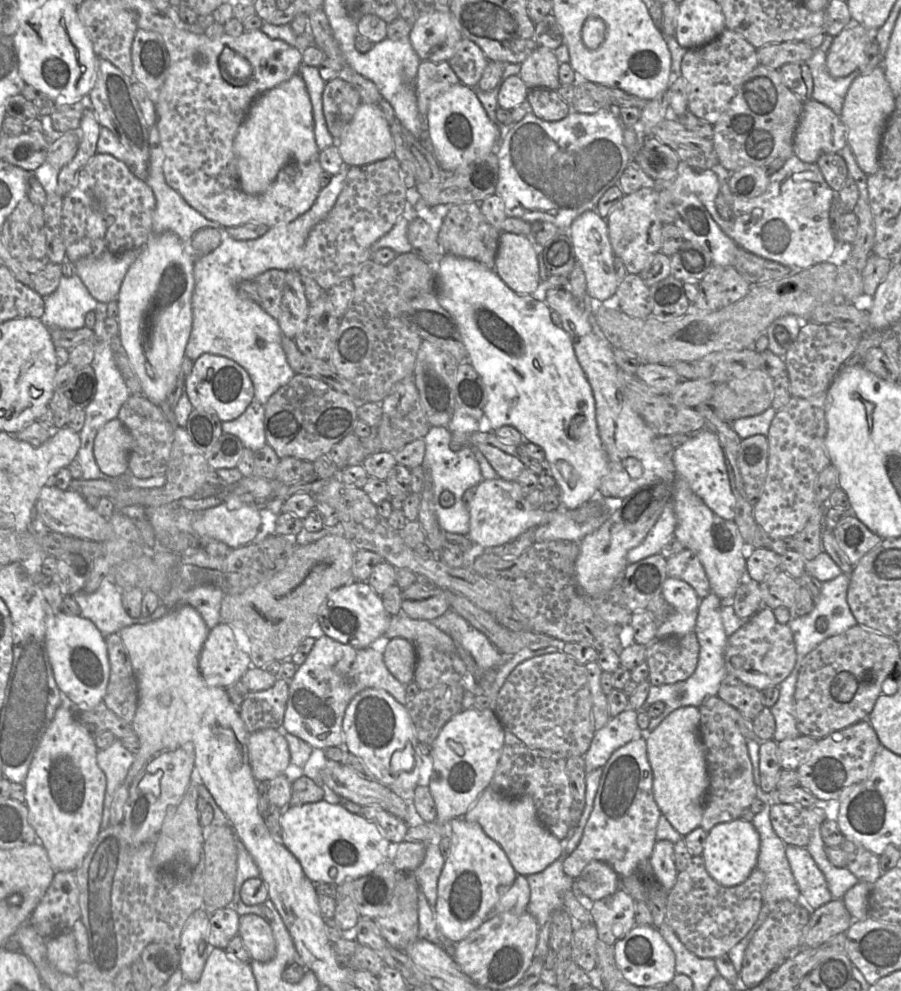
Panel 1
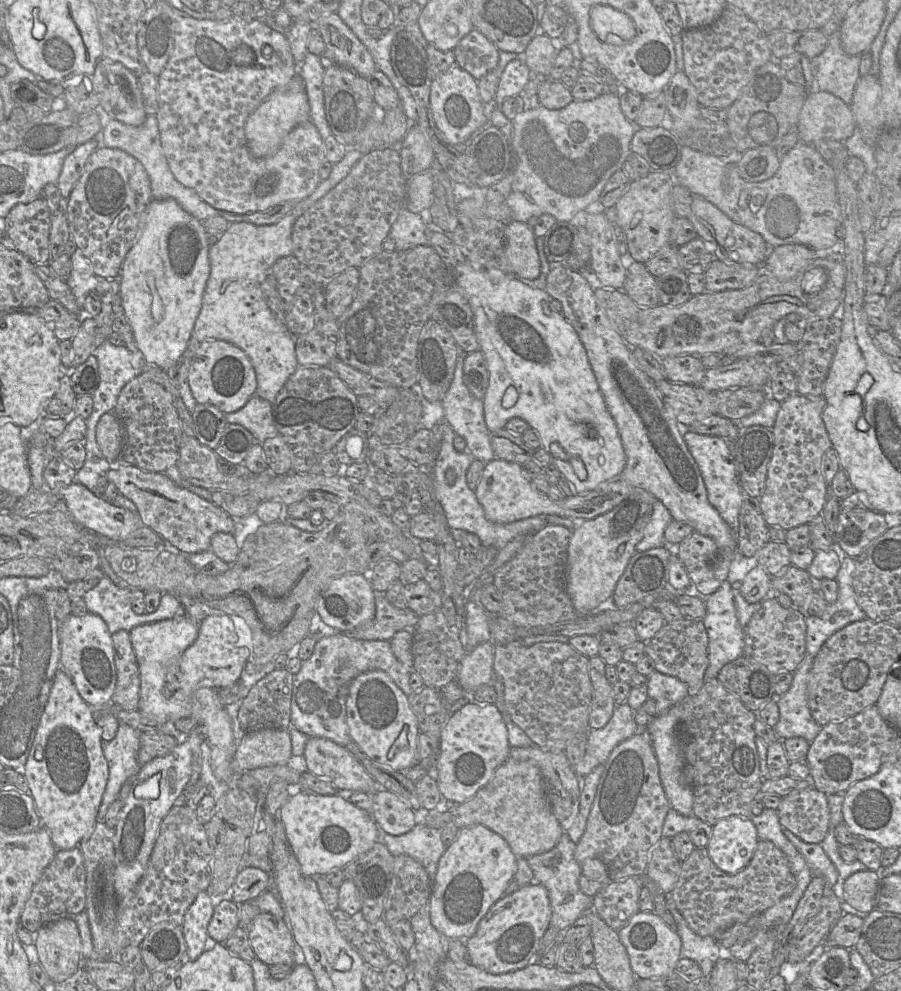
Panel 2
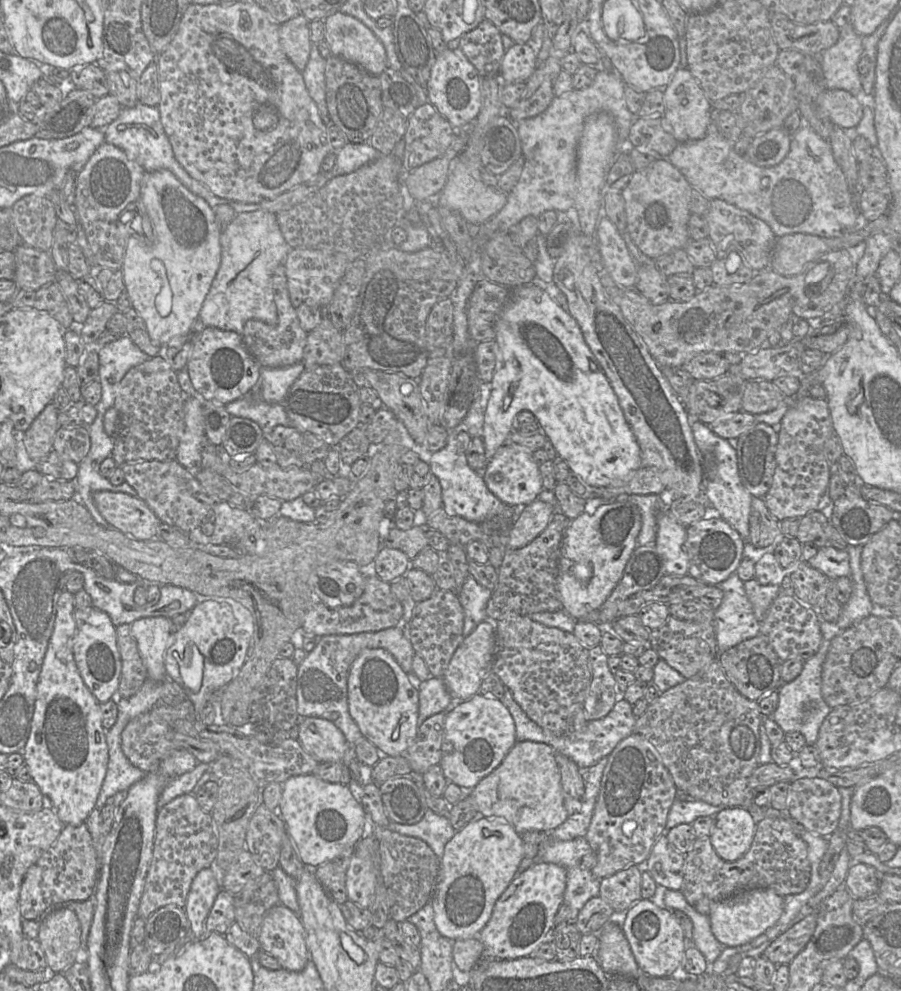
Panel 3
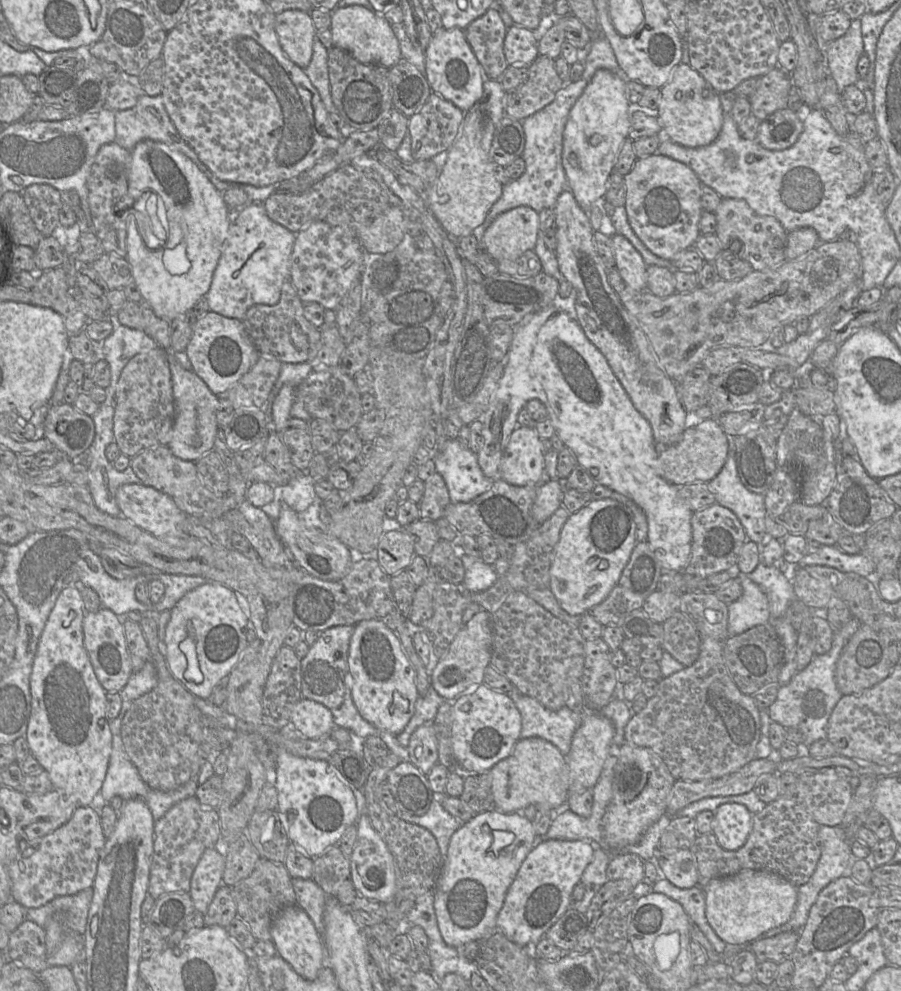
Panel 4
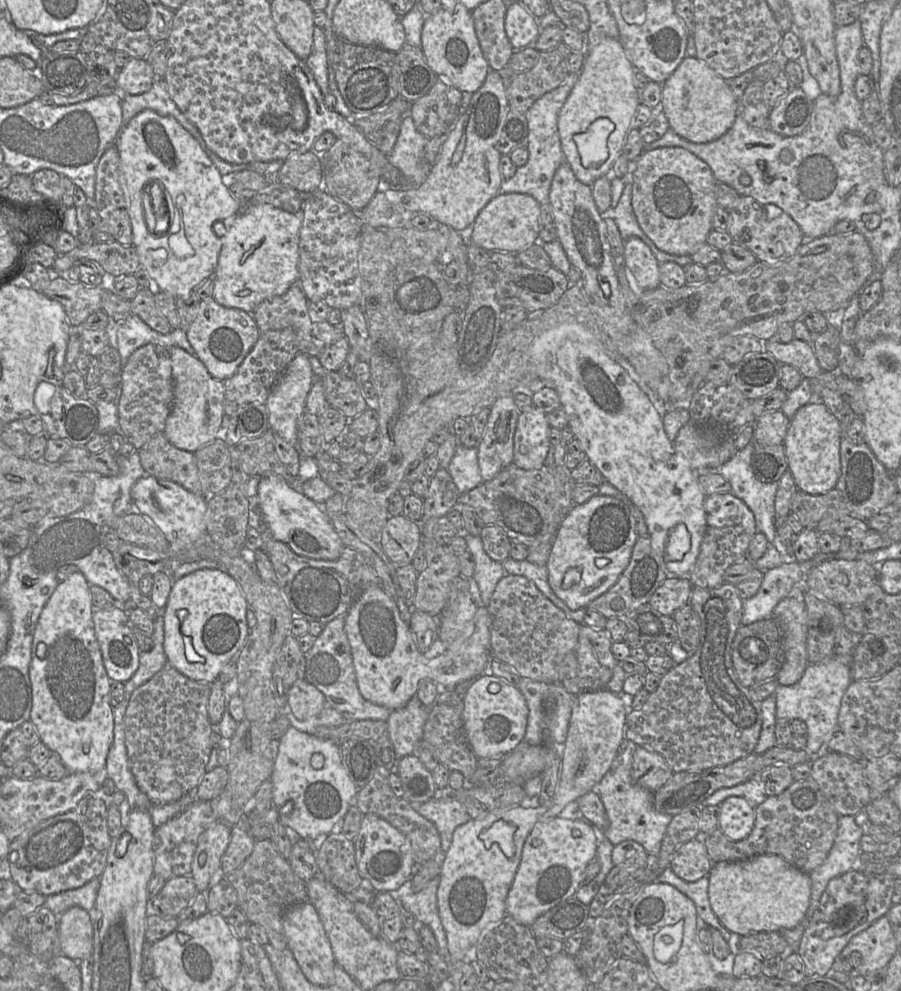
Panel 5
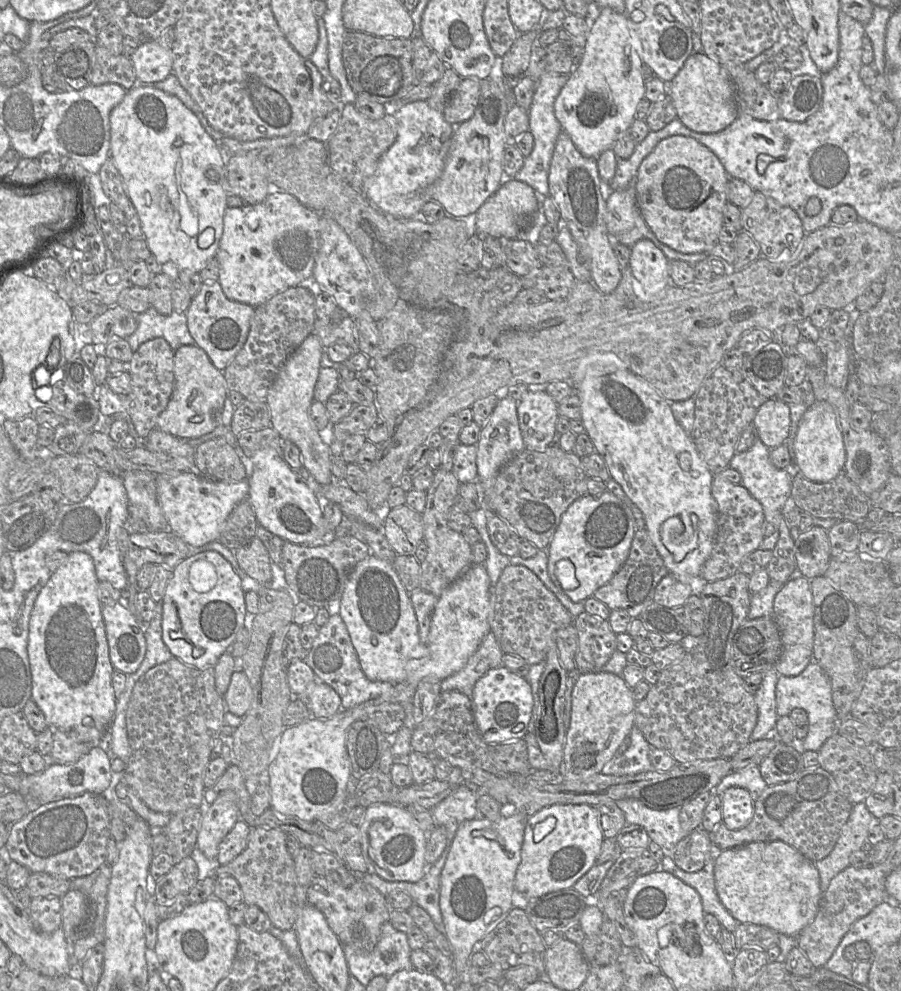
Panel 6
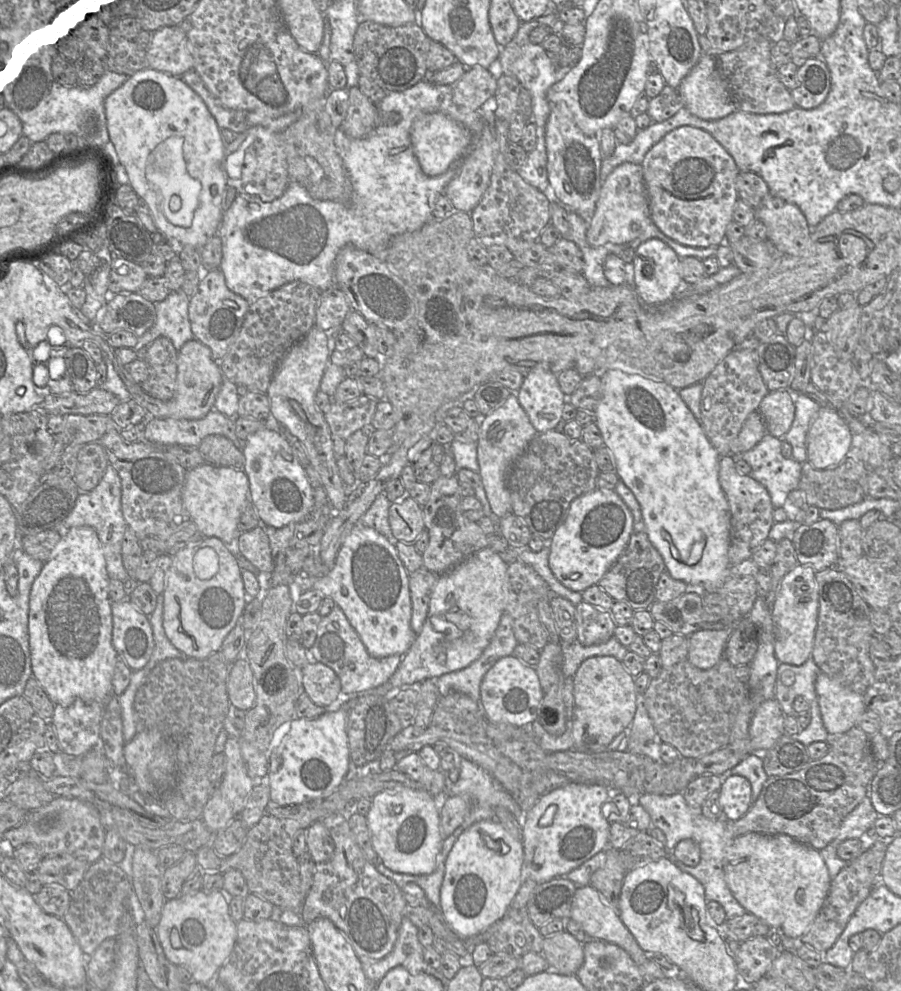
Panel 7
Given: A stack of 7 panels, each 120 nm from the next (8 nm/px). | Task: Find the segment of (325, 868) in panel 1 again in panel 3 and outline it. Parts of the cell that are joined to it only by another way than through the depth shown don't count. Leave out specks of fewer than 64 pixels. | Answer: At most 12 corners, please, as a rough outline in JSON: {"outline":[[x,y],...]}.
{"outline":[[282,784],[279,811],[305,865],[374,836],[348,786]]}

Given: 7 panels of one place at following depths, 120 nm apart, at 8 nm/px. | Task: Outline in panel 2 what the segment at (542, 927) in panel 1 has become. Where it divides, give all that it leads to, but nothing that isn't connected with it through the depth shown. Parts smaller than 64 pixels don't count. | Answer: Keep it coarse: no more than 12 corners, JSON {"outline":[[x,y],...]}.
{"outline":[[563,833],[553,849],[528,858],[548,892],[549,927],[567,930],[593,910],[579,887],[576,843]]}

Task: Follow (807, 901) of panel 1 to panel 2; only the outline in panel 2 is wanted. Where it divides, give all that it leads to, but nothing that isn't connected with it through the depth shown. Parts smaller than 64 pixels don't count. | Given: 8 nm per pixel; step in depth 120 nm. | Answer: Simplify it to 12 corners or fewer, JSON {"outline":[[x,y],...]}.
{"outline":[[782,827],[813,876],[833,890],[838,872],[820,843],[808,843]]}

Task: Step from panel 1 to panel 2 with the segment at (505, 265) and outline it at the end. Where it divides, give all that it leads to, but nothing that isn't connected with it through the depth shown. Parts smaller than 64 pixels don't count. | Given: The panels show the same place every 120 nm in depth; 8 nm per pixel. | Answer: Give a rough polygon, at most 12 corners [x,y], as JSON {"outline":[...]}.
{"outline":[[527,223],[506,225],[505,253],[514,276],[539,277],[536,236]]}

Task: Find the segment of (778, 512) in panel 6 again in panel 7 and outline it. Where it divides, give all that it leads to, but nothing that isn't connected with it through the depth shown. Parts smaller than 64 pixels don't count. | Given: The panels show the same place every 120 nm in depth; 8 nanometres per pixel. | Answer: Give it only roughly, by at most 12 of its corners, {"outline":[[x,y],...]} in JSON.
{"outline":[[766,433],[733,455],[782,508],[798,488],[802,464],[781,454],[782,439]]}

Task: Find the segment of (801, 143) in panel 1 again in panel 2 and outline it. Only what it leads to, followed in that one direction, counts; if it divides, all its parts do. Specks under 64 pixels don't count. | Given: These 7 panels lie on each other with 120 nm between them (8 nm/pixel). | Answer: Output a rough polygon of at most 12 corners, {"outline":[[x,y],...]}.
{"outline":[[808,92],[799,140],[844,142],[855,128],[849,104]]}

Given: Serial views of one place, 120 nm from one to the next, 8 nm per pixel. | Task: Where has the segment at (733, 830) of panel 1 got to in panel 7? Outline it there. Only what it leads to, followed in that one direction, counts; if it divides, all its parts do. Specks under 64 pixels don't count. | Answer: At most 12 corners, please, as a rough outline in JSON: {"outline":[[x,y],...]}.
{"outline":[[731,775],[719,790],[723,817],[742,818],[752,806],[751,784]]}

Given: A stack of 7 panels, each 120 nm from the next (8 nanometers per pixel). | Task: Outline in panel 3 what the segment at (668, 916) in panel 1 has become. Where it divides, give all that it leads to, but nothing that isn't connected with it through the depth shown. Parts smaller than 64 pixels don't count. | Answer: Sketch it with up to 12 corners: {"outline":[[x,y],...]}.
{"outline":[[765,817],[728,862],[710,837],[685,854],[680,891],[699,913],[752,889],[807,887],[807,845],[792,819]]}

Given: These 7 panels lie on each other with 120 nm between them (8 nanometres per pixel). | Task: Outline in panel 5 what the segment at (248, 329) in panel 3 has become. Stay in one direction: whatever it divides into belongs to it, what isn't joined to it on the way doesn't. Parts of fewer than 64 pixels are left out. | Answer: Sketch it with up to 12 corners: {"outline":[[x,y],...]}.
{"outline":[[299,283],[252,312],[259,332],[291,327],[298,352],[320,356],[344,336],[314,321]]}

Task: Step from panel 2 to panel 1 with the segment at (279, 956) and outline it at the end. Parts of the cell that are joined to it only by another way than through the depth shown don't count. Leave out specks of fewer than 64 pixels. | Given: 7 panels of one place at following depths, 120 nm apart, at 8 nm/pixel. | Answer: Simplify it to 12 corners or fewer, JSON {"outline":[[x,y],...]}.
{"outline":[[255,914],[239,917],[238,935],[253,960],[276,954],[270,924]]}

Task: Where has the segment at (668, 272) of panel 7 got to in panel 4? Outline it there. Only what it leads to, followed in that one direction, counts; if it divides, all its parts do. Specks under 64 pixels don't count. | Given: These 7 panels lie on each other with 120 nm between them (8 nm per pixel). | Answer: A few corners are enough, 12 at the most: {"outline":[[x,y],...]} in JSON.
{"outline":[[612,233],[616,268],[635,291],[646,290],[641,254]]}

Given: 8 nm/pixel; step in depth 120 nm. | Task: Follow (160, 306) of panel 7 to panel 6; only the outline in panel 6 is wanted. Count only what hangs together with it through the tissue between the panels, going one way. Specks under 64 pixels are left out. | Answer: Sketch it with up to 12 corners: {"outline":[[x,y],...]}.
{"outline":[[150,307],[137,316],[126,340],[135,352],[164,338],[174,352],[195,344],[185,313],[161,315]]}

